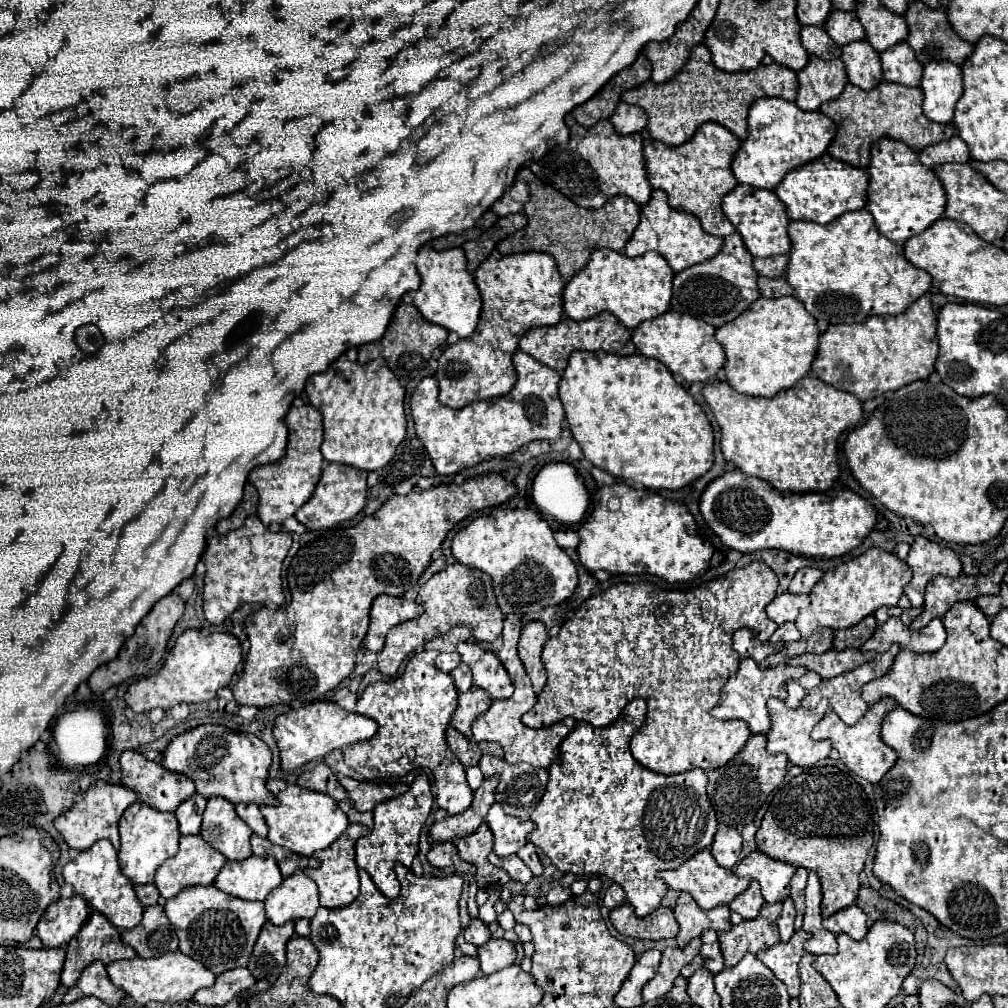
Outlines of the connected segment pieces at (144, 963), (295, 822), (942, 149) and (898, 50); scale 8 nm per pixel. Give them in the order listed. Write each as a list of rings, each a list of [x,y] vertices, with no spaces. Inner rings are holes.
[[[176,951],[166,953],[156,959],[142,959],[134,957],[128,961],[114,961],[106,967],[112,983],[120,989],[124,989],[140,1007],[144,1007],[150,1001],[190,1001],[194,993],[202,987],[212,987],[216,981],[216,975],[208,971],[202,963],[194,961],[192,957]]]
[[[270,779],[266,783],[266,789],[280,801],[278,807],[260,807],[260,813],[266,819],[268,825],[268,839],[292,853],[310,857],[316,851],[326,849],[330,843],[334,843],[348,827],[348,817],[342,813],[342,809],[324,793],[316,793],[310,789],[302,789],[298,785],[290,785],[282,779]]]
[[[954,135],[952,139],[944,141],[944,143],[936,143],[936,145],[922,149],[920,161],[922,161],[922,165],[926,165],[930,169],[940,163],[968,163],[970,151],[968,151],[968,145],[958,135]]]
[[[900,43],[884,51],[882,55],[882,71],[884,79],[908,87],[920,87],[922,65],[918,63],[912,47],[908,43]]]

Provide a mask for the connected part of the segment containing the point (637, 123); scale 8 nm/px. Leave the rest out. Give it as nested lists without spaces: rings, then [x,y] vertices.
[[[620,103],[614,111],[614,115],[610,117],[610,121],[614,123],[614,129],[618,135],[630,135],[630,133],[638,133],[646,127],[648,115],[644,109],[636,107],[636,105]]]

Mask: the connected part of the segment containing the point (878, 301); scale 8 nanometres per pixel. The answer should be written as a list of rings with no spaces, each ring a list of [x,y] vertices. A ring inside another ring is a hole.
[[[866,209],[844,213],[826,225],[790,221],[788,235],[792,239],[792,251],[786,279],[794,289],[794,297],[804,303],[806,311],[814,315],[814,319],[826,319],[828,323],[838,325],[860,323],[862,315],[900,315],[932,285],[932,277],[906,259],[904,245],[898,245],[880,235],[874,217]]]

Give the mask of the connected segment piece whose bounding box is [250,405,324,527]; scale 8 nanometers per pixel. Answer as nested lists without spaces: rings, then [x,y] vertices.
[[[312,405],[304,407],[292,407],[286,417],[288,423],[288,447],[286,455],[272,463],[272,465],[260,465],[250,473],[250,481],[258,489],[260,505],[258,505],[258,517],[266,527],[274,523],[282,523],[286,517],[294,515],[314,493],[316,483],[322,473],[324,457],[320,453],[322,445],[322,415]]]

